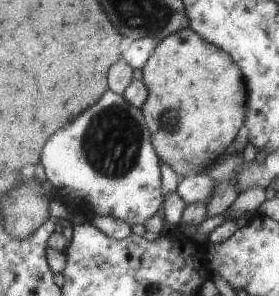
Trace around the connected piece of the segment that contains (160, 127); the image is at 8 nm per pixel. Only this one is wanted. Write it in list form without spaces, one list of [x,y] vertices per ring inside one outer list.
[[[188,27],[174,29],[155,45],[147,61],[140,67],[141,78],[147,89],[147,97],[140,110],[145,127],[150,133],[153,151],[159,161],[168,165],[176,175],[207,171],[217,158],[242,132],[246,90],[241,82],[239,67],[225,51],[203,41]]]

